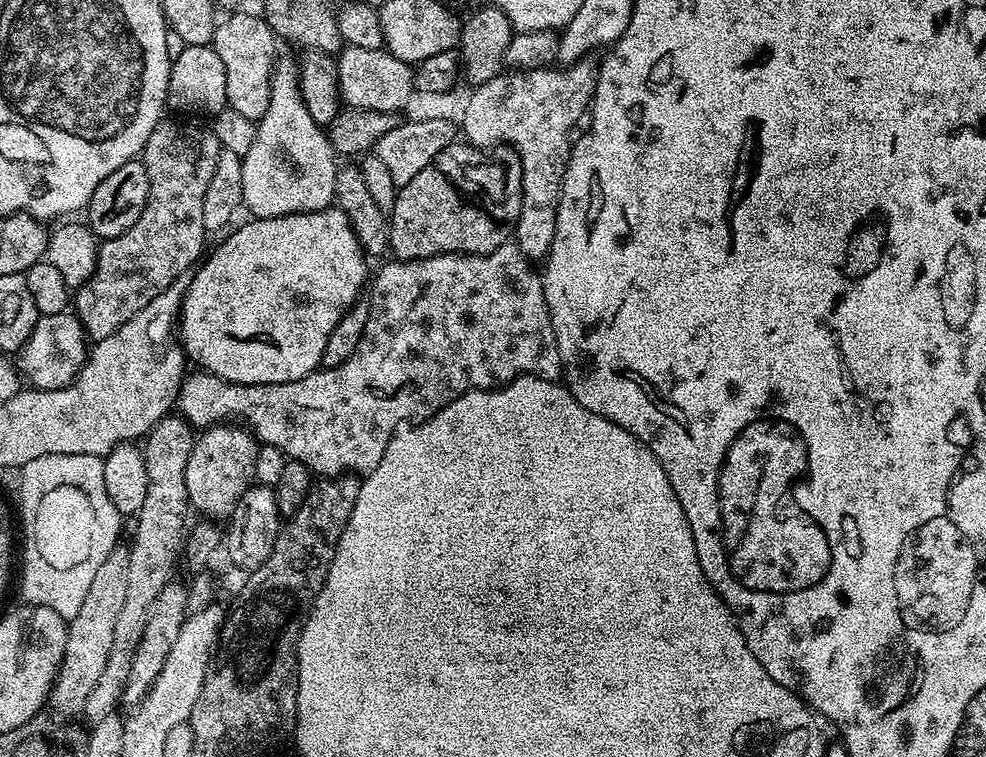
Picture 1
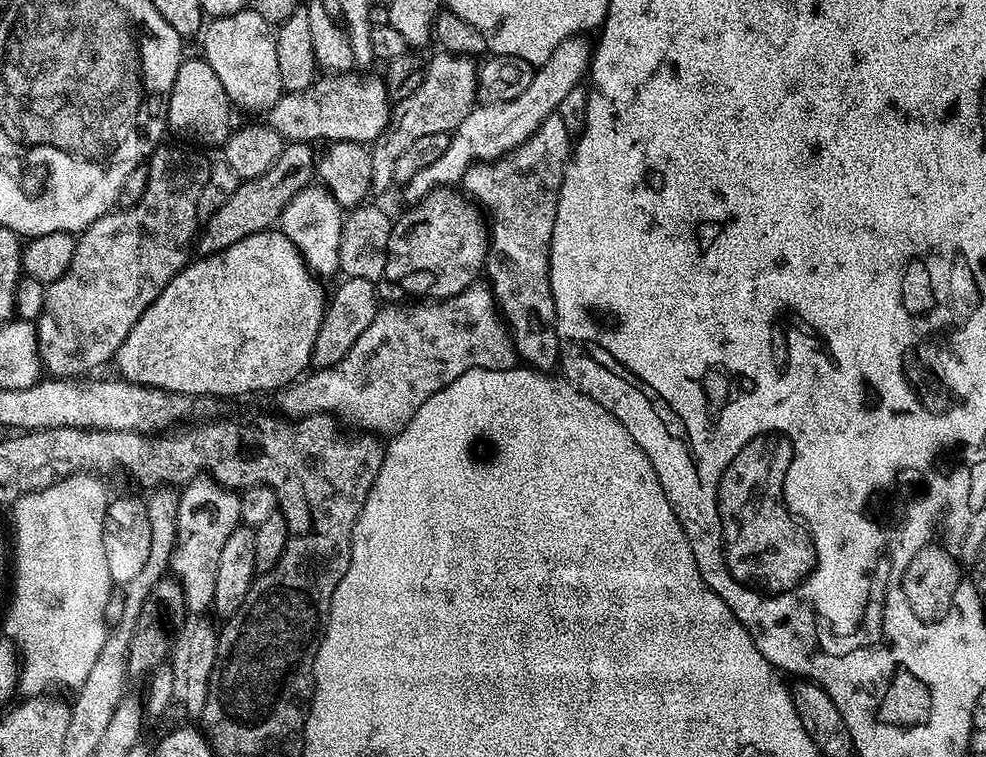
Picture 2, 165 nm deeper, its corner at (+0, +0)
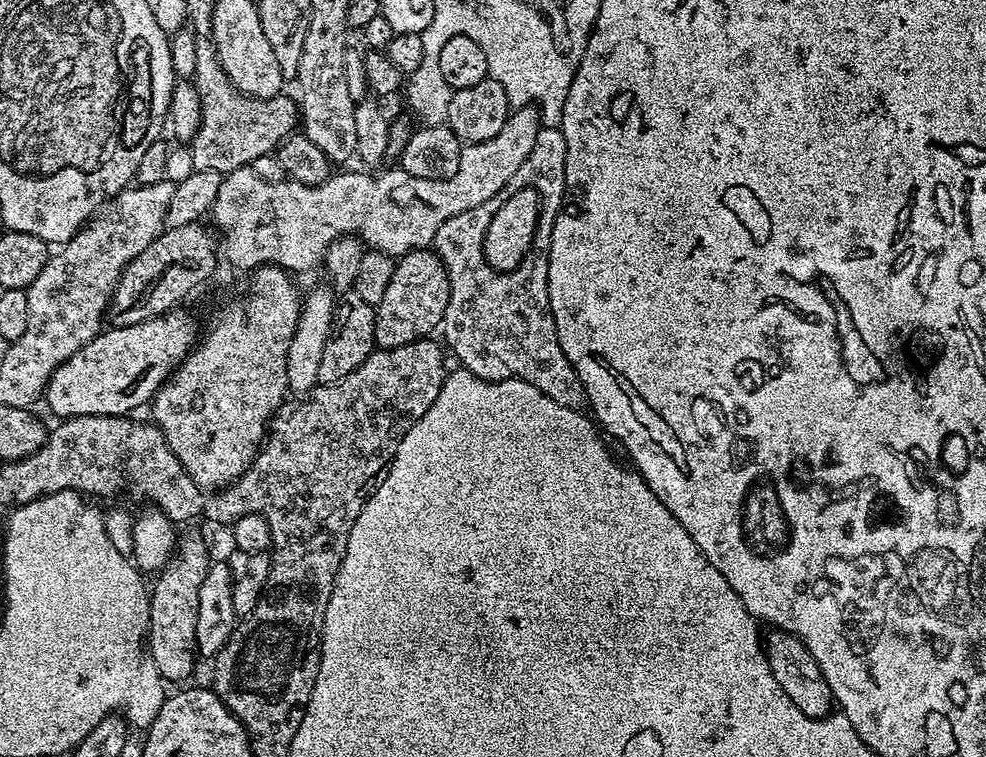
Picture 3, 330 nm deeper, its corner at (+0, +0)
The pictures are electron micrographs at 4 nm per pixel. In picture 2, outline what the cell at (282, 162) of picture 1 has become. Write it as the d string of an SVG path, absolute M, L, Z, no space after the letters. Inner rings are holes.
M323 186L301 188L285 206L278 221L279 231L294 242L300 257L317 277L337 275L339 266L339 239L342 238L345 213L331 193Z

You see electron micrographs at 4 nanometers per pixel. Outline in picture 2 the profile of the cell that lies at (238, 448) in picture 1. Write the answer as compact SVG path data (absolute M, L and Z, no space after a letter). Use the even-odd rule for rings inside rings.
M207 474L196 476L183 485L178 495L178 526L170 572L184 591L185 609L192 614L204 614L212 607L222 546L226 546L226 538L230 538L230 534L234 534L234 530L242 524L240 498L233 489L225 488Z

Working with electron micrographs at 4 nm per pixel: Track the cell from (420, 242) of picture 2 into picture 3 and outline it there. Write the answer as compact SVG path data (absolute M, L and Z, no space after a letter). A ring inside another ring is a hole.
M417 250L407 252L405 256L395 261L395 268L387 283L386 294L380 304L375 307L374 340L377 349L397 348L406 346L415 340L422 340L433 335L432 331L439 329L444 322L446 302L450 298L450 282L444 269L444 264L432 250Z

